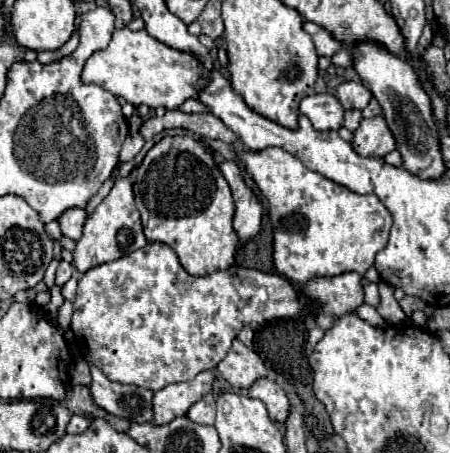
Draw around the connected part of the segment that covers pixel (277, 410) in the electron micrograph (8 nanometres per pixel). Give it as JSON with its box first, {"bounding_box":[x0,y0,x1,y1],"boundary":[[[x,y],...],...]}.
{"bounding_box":[249,377,289,423],"boundary":[[[267,377],[255,381],[249,389],[249,397],[255,397],[255,399],[259,397],[267,407],[269,417],[273,421],[285,423],[285,419],[289,415],[289,399],[287,399],[283,387],[277,381],[267,379]]]}

